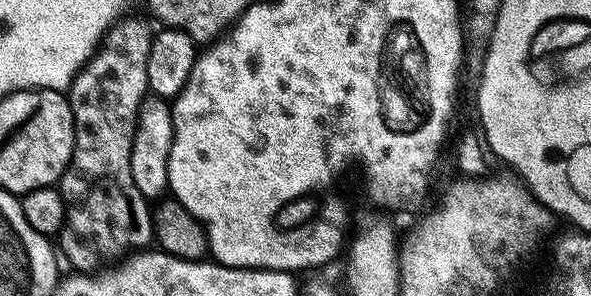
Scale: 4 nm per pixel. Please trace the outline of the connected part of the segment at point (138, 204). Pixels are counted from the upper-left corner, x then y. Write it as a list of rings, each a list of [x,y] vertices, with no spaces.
[[[129,17],[118,18],[109,27],[101,39],[101,45],[73,78],[67,91],[69,107],[75,120],[75,144],[73,159],[59,183],[65,201],[65,226],[59,235],[59,245],[66,252],[72,269],[77,272],[96,271],[110,260],[148,247],[155,238],[150,203],[139,192],[139,188],[135,188],[135,179],[131,176],[131,148],[137,127],[137,113],[149,90],[147,56],[151,56],[155,30],[143,19]]]

